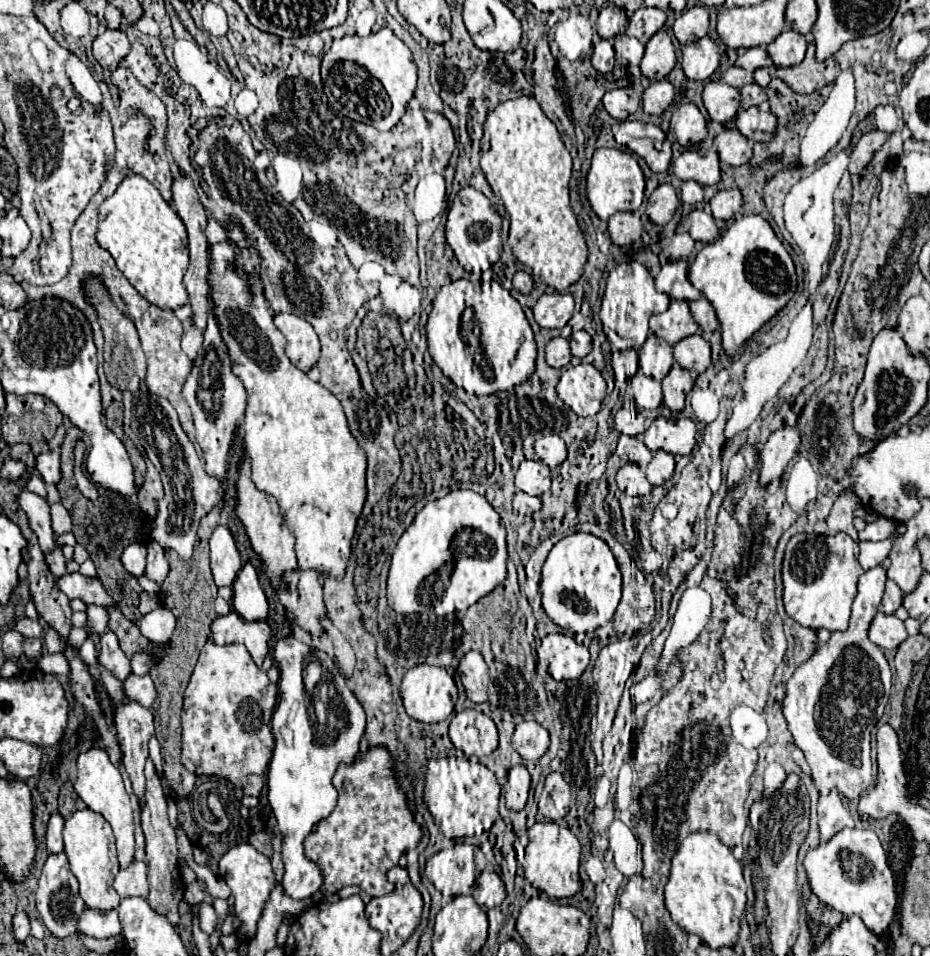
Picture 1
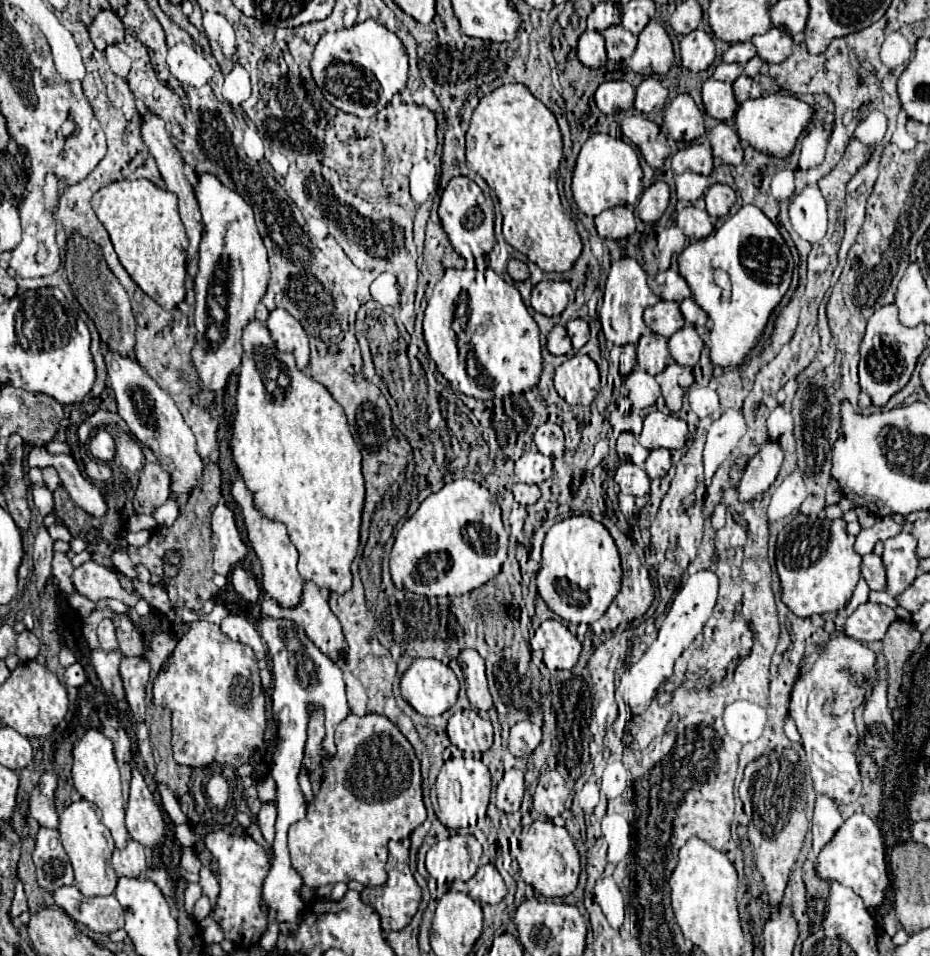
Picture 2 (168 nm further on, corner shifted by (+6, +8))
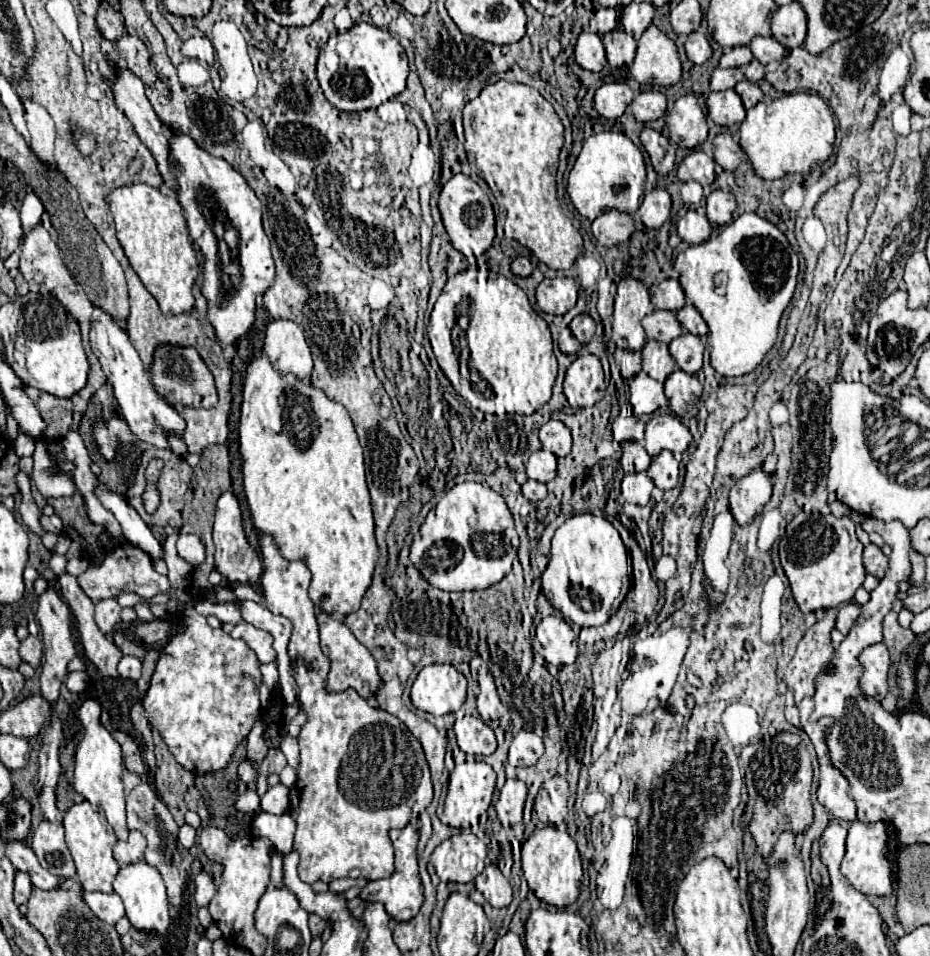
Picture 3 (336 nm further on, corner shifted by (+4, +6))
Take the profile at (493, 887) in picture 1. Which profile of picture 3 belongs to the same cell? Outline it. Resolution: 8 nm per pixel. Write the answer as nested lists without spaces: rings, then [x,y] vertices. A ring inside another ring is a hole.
[[[487,865],[475,877],[475,889],[481,891],[493,907],[509,907],[511,903],[511,885],[497,865]]]

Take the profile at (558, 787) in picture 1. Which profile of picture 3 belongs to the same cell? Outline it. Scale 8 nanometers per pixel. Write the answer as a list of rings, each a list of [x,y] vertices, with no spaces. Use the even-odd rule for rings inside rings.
[[[563,777],[543,781],[535,797],[535,813],[539,821],[545,825],[553,825],[557,829],[565,829],[567,799],[569,799],[569,785]]]

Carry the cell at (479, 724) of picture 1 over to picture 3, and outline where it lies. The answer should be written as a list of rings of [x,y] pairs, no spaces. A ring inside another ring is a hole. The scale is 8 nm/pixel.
[[[461,717],[455,721],[455,735],[459,749],[467,755],[491,755],[497,749],[497,739],[491,727],[479,717]]]

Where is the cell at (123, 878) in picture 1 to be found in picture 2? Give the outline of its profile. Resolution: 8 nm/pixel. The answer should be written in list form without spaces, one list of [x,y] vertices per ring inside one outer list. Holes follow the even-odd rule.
[[[133,839],[127,841],[125,849],[115,849],[111,867],[117,877],[139,877],[141,871],[147,867],[145,863],[145,847]]]

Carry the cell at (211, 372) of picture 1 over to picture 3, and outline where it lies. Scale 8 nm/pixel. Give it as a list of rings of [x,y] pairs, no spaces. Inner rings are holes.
[[[173,129],[169,137],[169,161],[177,181],[177,199],[187,217],[189,235],[205,255],[205,267],[203,267],[205,281],[201,291],[209,299],[207,317],[217,333],[221,347],[235,345],[237,339],[243,337],[255,321],[255,297],[263,295],[271,287],[275,277],[269,239],[261,227],[261,201],[255,195],[255,191],[247,185],[243,175],[239,175],[225,159],[207,153],[189,135],[181,133],[179,129]]]

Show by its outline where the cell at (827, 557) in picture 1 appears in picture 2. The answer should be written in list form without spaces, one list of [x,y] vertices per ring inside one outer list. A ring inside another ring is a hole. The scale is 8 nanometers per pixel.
[[[799,513],[779,533],[777,573],[781,579],[781,601],[797,617],[841,611],[861,579],[861,557],[853,551],[853,537],[847,535],[845,521],[817,519],[811,523],[807,515]]]

